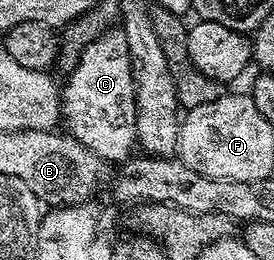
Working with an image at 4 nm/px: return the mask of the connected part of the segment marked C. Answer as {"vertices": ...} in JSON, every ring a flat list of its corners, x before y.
{"vertices":[[121,29,102,32,78,57,78,64,69,72,70,79,60,91,60,115,65,130,107,164,121,165,131,158,138,141,136,129,137,89,134,87,133,65,128,43]]}

